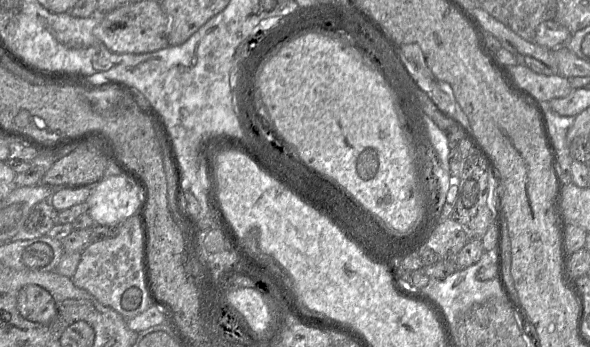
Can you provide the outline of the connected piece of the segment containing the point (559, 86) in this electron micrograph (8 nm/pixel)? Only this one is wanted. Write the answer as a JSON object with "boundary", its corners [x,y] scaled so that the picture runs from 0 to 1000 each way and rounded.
{"boundary":[[[886,184],[864,193],[864,216],[878,254],[898,265],[922,303],[936,285],[959,280],[969,262],[964,225],[914,213]]]}

